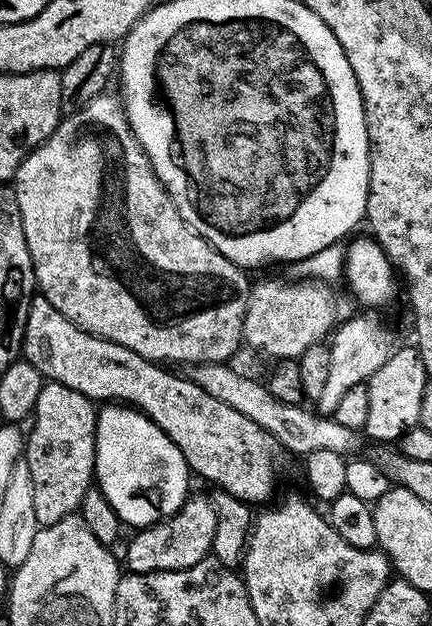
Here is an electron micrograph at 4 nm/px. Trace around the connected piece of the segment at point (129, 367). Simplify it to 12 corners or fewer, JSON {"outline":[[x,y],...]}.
{"outline":[[43,297],[23,360],[145,413],[239,501],[276,485],[265,429],[187,376],[82,331]]}

